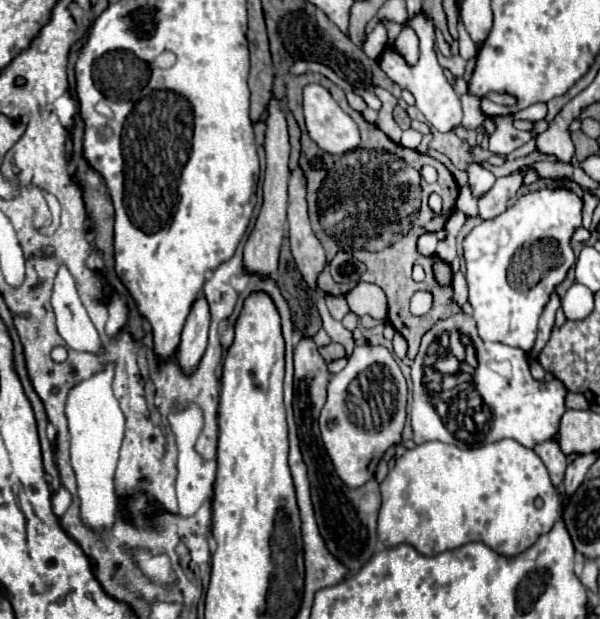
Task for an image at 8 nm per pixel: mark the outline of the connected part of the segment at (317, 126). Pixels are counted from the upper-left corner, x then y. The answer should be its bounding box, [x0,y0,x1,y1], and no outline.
[304,84,360,154]

